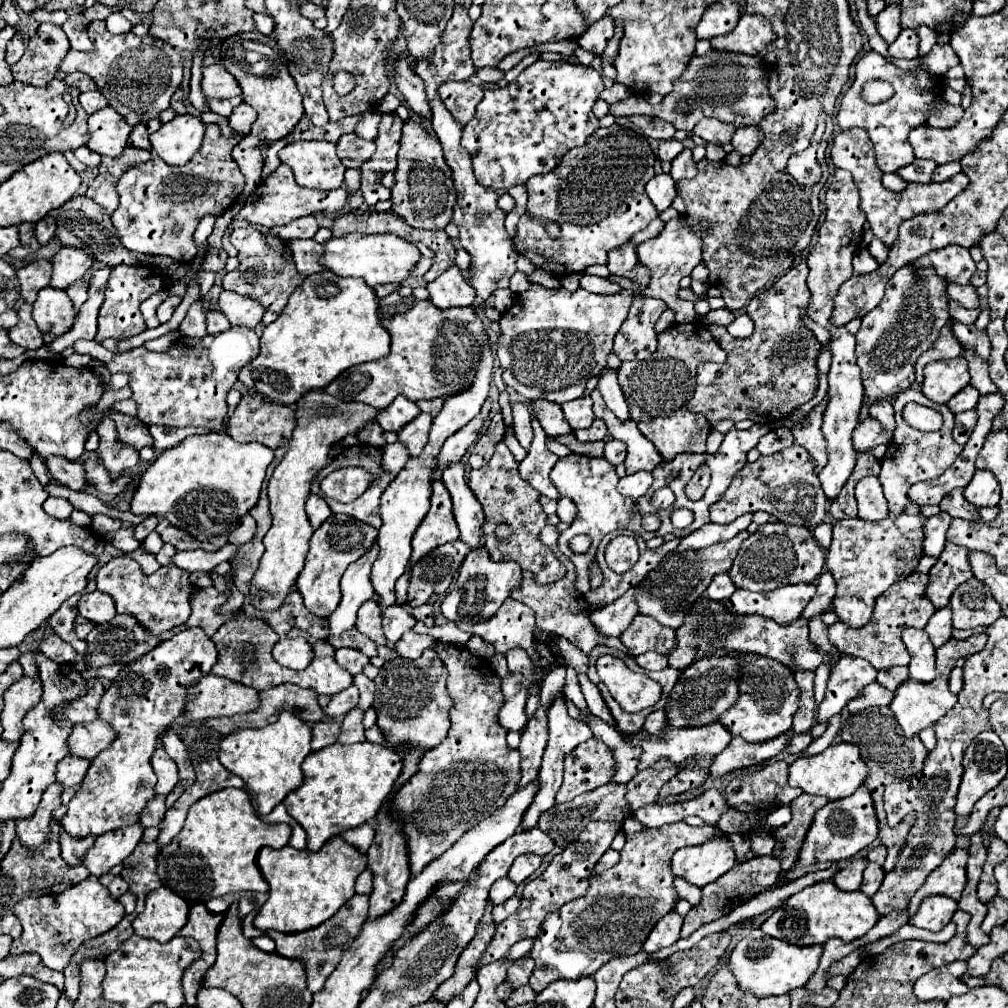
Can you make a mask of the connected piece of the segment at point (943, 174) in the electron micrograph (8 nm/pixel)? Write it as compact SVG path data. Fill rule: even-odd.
M951 161L951 163L945 163L941 167L937 167L935 175L933 175L933 181L945 181L953 175L957 175L961 171L961 163L959 161Z

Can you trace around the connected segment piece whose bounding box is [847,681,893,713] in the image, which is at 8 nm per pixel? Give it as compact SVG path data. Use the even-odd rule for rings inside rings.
M873 681L853 701L849 701L847 709L849 709L849 713L859 713L859 711L875 707L875 705L889 705L891 699L893 699L893 693L883 689L881 685L877 685L877 681Z

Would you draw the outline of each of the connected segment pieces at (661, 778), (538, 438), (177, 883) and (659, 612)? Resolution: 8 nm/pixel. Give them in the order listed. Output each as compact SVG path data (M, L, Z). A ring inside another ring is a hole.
M667 759L657 761L653 767L639 771L629 783L627 783L627 809L625 813L635 815L637 809L641 809L643 805L649 805L657 799L661 787L677 773L677 765L673 765Z
M541 425L533 427L533 431L535 431L535 437L531 441L531 447L529 447L527 457L519 465L519 475L531 487L535 487L541 495L551 497L551 499L559 499L559 493L557 493L555 485L549 479L549 471L559 461L559 457L553 455L547 449L547 435L541 429Z
M221 789L189 807L183 829L157 855L157 875L189 905L239 891L267 891L255 857L261 847L285 847L291 835L287 823L265 823L253 811L245 789Z
M747 531L737 533L733 539L729 541L719 541L711 547L699 549L699 551L685 551L681 555L673 555L663 571L651 571L647 575L647 579L643 579L641 583L641 591L637 593L637 605L639 605L639 613L643 615L651 615L655 617L661 625L673 627L677 629L679 625L683 625L683 615L685 615L685 607L689 607L693 601L697 601L699 597L705 595L705 589L709 585L709 581L717 575L717 573L727 573L733 565L733 559L737 557L737 551L741 547L741 543L749 537ZM677 599L681 599L685 603L685 607L677 607Z

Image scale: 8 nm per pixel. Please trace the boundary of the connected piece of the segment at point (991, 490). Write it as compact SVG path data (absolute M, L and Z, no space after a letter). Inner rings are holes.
M977 469L965 487L965 499L979 507L993 507L999 503L999 481L987 469Z

